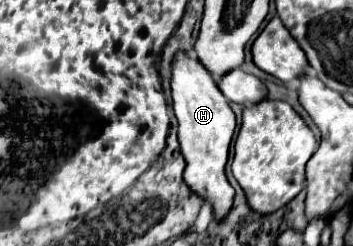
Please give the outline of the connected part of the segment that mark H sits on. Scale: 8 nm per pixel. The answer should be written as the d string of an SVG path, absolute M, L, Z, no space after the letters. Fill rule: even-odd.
M177 53L173 63L173 79L171 79L171 95L173 95L173 111L179 121L179 143L181 153L185 157L183 181L197 195L203 197L205 203L211 205L215 221L223 221L223 217L231 211L235 189L229 185L225 177L225 163L229 157L229 145L235 131L235 113L231 111L227 99L219 91L215 79L197 59L191 59L183 53Z

